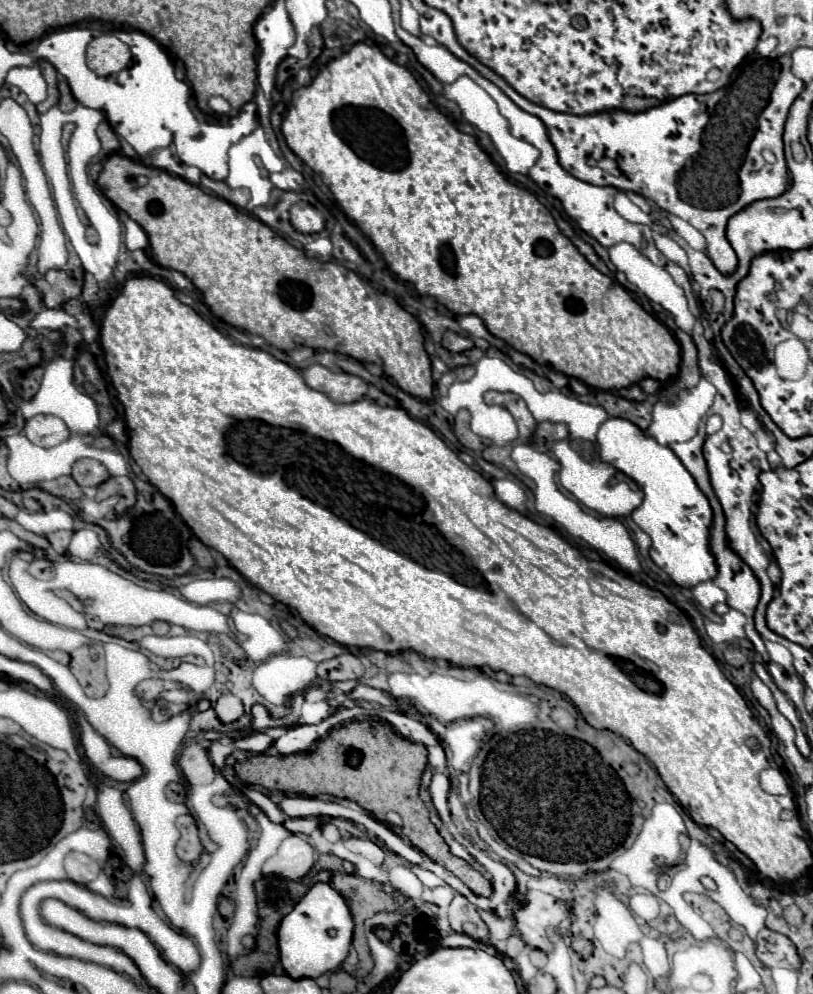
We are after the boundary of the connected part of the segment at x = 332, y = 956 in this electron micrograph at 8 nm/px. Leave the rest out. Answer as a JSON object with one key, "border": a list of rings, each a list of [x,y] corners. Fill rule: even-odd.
{"border":[[[315,884],[281,920],[277,930],[279,960],[283,972],[293,978],[319,978],[325,972],[335,972],[345,962],[353,940],[353,918],[343,896],[329,884]]]}

